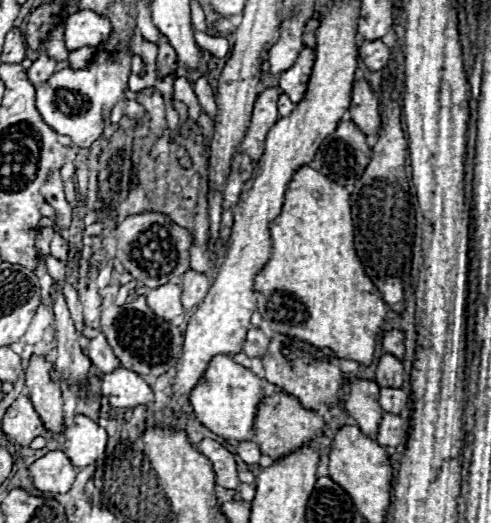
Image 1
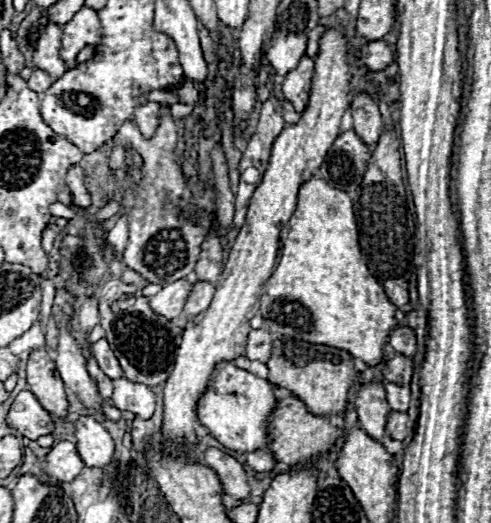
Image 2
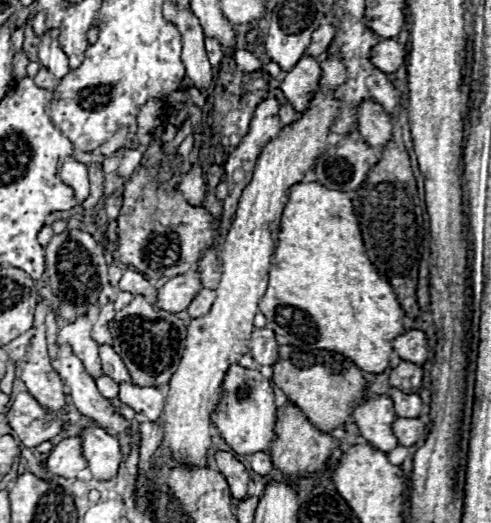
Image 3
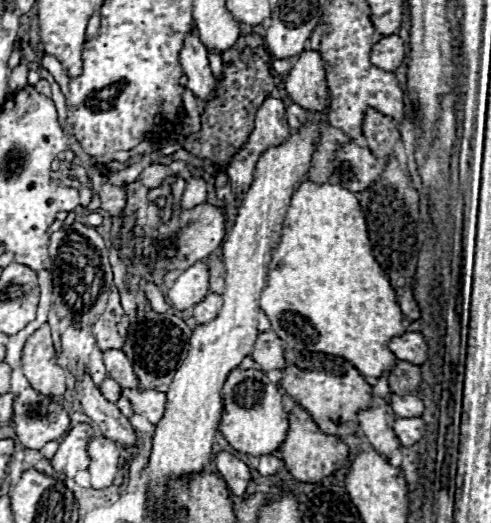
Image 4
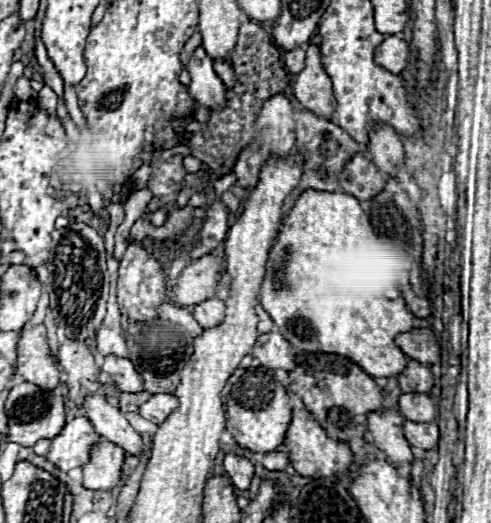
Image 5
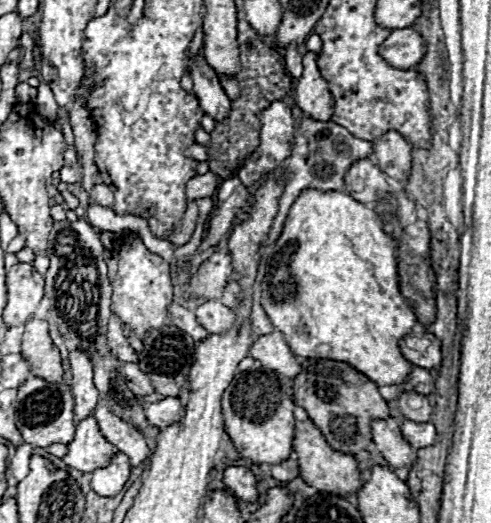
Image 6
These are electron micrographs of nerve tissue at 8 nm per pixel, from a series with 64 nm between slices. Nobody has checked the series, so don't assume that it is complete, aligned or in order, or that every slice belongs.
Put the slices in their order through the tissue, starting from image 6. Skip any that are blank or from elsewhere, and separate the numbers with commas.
6, 5, 4, 3, 2, 1

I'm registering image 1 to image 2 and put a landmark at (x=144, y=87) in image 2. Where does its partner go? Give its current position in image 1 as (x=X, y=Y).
(x=142, y=84)

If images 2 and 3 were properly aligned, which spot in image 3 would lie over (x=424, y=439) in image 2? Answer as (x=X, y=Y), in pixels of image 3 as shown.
(x=431, y=444)

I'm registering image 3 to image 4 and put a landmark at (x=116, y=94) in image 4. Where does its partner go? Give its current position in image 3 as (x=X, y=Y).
(x=117, y=92)

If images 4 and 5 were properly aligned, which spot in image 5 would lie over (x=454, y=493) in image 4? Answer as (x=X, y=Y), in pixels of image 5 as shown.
(x=463, y=501)

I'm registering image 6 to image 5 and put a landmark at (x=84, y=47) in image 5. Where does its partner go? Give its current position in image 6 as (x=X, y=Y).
(x=81, y=44)

